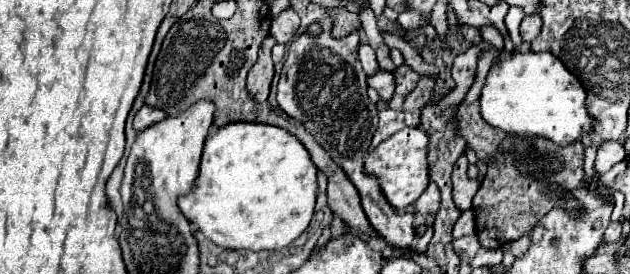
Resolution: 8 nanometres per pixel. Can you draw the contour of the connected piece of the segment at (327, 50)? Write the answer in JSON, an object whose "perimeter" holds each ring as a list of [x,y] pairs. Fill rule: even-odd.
{"perimeter":[[[327,18],[317,20],[315,24],[321,26],[321,34],[311,36],[309,32],[303,32],[289,46],[289,56],[283,64],[281,78],[277,84],[277,104],[285,114],[299,120],[313,134],[313,138],[317,138],[319,146],[333,158],[333,162],[345,170],[345,174],[349,176],[349,180],[355,184],[355,188],[361,194],[363,210],[365,210],[371,226],[389,244],[383,250],[383,256],[389,258],[393,254],[393,250],[397,250],[397,248],[411,248],[413,238],[415,238],[414,215],[410,213],[399,214],[397,210],[393,210],[393,206],[389,206],[389,202],[385,202],[385,198],[381,194],[381,186],[377,186],[377,178],[365,176],[363,160],[369,152],[369,144],[371,144],[371,138],[373,138],[375,128],[377,128],[377,106],[367,96],[367,74],[363,72],[361,62],[357,58],[359,34],[357,34],[357,38],[333,40],[331,38],[331,22]]]}

